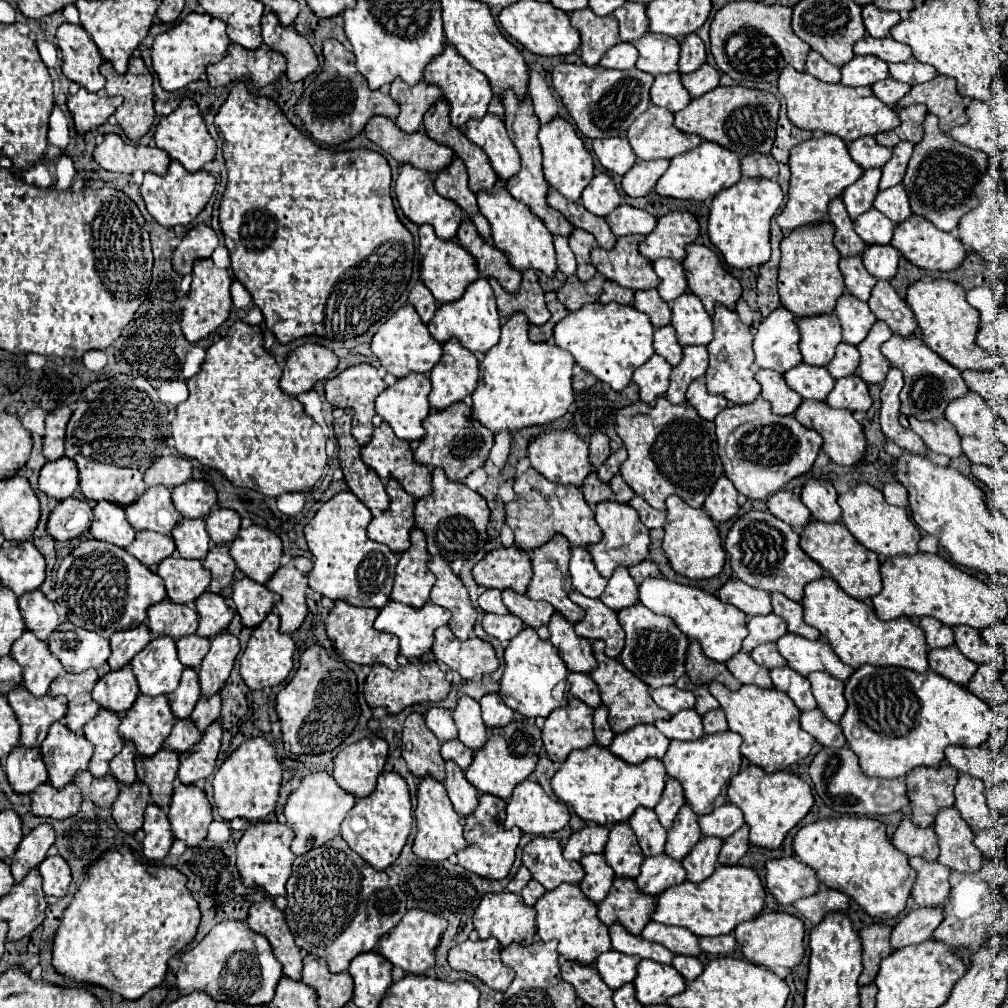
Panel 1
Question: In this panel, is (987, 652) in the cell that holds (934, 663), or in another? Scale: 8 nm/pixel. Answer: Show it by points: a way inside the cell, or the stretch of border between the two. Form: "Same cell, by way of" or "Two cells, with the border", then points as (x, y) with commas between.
Two cells, with the border (954, 643), (955, 646), (957, 646), (957, 648), (959, 648), (959, 650), (969, 660), (973, 660), (973, 662), (977, 663), (978, 665)

